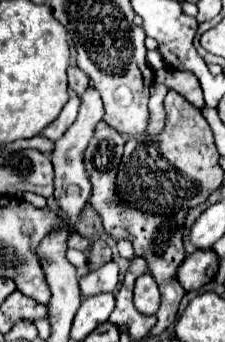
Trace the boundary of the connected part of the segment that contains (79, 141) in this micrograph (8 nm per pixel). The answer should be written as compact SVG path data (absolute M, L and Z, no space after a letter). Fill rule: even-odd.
M88 86L88 90L80 96L82 104L80 104L80 112L78 112L78 118L74 120L74 124L64 132L64 136L56 142L56 148L52 152L52 164L54 164L54 170L56 170L56 180L54 180L54 186L56 186L56 202L58 206L66 212L66 218L64 222L66 224L76 224L78 218L80 218L80 212L82 208L86 206L88 198L90 198L90 180L88 180L88 174L86 174L86 168L82 164L82 154L84 154L84 146L88 146L88 140L92 138L92 132L94 132L94 126L102 120L104 116L104 106L102 106L102 100L100 100L100 94L96 92L94 86Z

